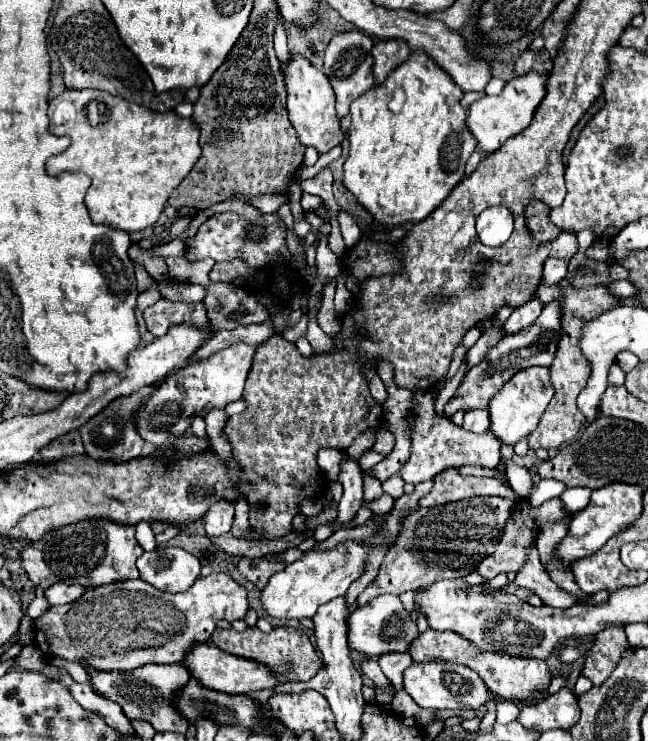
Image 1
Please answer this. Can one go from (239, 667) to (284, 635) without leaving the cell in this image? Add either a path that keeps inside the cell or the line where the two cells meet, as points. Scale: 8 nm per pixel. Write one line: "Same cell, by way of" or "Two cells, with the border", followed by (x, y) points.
Two cells, with the border (210, 641), (217, 648), (229, 654), (247, 658), (247, 660), (254, 660), (262, 664), (273, 672), (281, 683)

